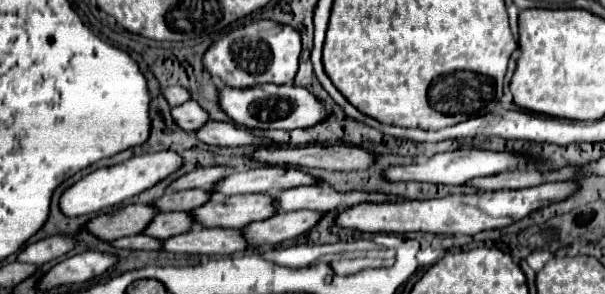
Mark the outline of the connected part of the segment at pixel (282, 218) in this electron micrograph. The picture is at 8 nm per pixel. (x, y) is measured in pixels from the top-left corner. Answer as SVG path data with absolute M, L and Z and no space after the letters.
M316 211L276 213L270 219L250 223L244 229L244 237L254 247L276 245L276 243L282 243L286 239L294 239L294 237L314 229L322 217L324 217L324 213L316 213Z

